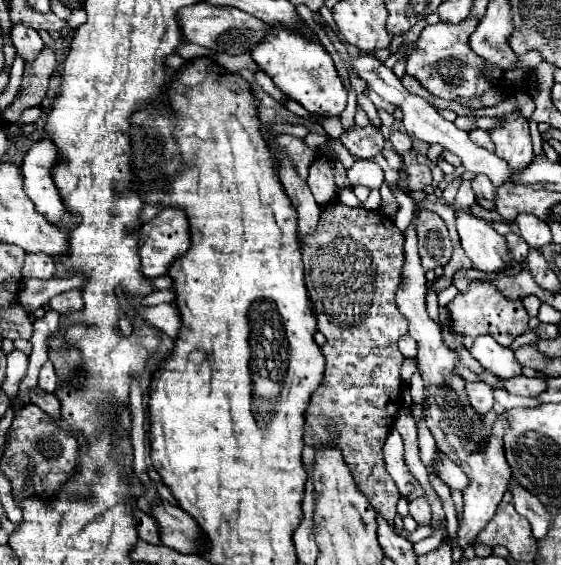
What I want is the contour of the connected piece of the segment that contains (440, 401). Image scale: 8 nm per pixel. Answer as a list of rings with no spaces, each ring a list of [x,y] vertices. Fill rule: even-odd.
[[[415,219],[405,231],[405,267],[403,267],[405,283],[397,293],[397,305],[401,307],[401,313],[409,321],[409,335],[417,341],[419,347],[419,373],[425,381],[425,421],[429,431],[433,433],[437,441],[437,449],[447,453],[469,477],[469,485],[463,489],[463,521],[459,523],[459,545],[461,549],[465,545],[471,545],[477,533],[493,519],[495,509],[503,497],[503,493],[509,487],[511,481],[511,467],[505,459],[503,449],[503,435],[509,429],[509,421],[505,413],[499,413],[489,435],[485,435],[485,417],[479,415],[467,397],[465,391],[465,379],[457,375],[457,367],[461,365],[459,355],[451,351],[443,339],[441,339],[441,327],[429,319],[425,311],[425,293],[427,293],[427,281],[425,271],[419,261],[417,253],[417,235],[415,235]]]

